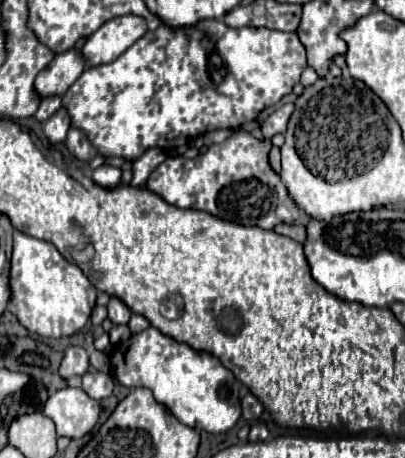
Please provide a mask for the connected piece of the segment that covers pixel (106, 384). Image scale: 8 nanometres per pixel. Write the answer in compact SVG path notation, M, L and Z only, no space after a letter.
M99 370L87 372L83 376L83 390L95 400L103 400L113 392L113 376Z

